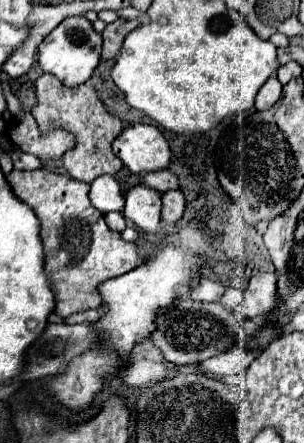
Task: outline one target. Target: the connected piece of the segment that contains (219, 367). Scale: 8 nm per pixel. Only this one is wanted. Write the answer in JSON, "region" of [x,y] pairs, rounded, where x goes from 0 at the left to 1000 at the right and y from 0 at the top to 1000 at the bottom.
{"region":[[[783,781],[783,786],[750,790],[750,799],[691,808],[684,817],[671,817],[671,826],[658,826],[658,835],[697,840],[704,849],[803,849],[836,808],[842,808],[842,799],[829,799],[816,790],[789,790],[789,781]]]}

